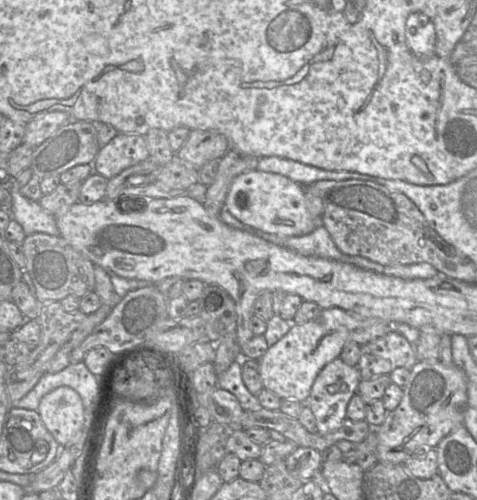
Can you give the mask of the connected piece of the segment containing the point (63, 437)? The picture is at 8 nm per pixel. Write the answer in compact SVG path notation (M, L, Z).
M60 386L43 396L37 412L58 445L63 447L84 425L82 399L68 386Z

